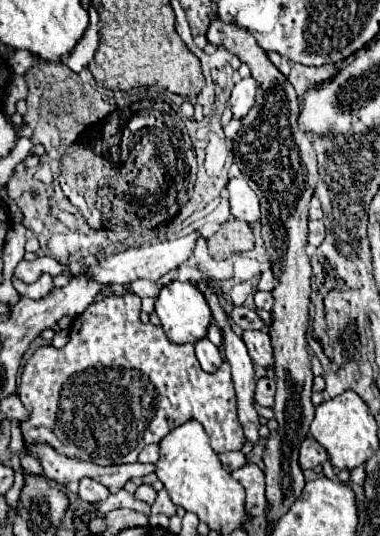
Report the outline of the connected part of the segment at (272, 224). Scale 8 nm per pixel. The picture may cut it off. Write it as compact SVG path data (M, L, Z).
M213 18L207 30L207 40L217 46L225 46L231 54L239 56L251 68L251 76L257 80L257 102L243 118L243 124L233 140L235 164L241 168L247 184L257 192L261 200L261 234L265 240L265 248L273 262L273 272L279 276L281 284L271 292L275 296L273 304L273 352L275 352L275 420L279 428L273 436L269 436L263 464L267 478L267 500L273 504L269 508L269 520L277 520L283 516L289 506L301 496L305 488L305 476L299 468L297 456L301 442L309 436L309 424L315 414L315 406L311 402L311 384L313 372L307 350L307 328L309 328L309 278L311 264L305 254L307 246L307 216L309 216L309 200L313 196L317 184L317 158L309 136L299 128L299 100L289 84L289 80L277 72L277 68L267 58L265 50L257 44L251 32L227 24L221 18Z

